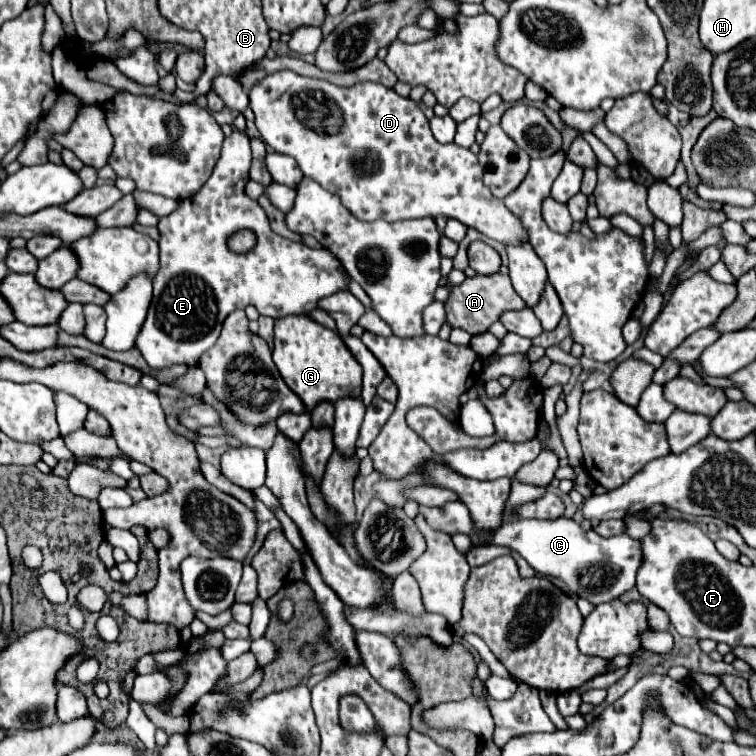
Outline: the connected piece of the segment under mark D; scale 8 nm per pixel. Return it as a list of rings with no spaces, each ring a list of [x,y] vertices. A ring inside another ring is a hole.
[[[283,70],[269,74],[253,86],[249,100],[249,106],[255,112],[255,124],[265,144],[275,152],[295,158],[301,172],[325,186],[331,194],[337,194],[341,204],[349,208],[355,218],[399,222],[409,218],[445,216],[455,218],[503,244],[521,244],[527,240],[521,222],[505,208],[503,200],[493,198],[491,190],[483,184],[483,170],[477,156],[469,148],[457,146],[455,142],[437,142],[419,104],[411,98],[399,96],[393,88],[377,82],[337,86]]]

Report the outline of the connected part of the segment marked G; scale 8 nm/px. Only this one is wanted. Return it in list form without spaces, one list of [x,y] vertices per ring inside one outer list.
[[[289,314],[289,318],[275,320],[275,346],[273,346],[273,362],[277,364],[285,384],[305,402],[307,412],[321,400],[335,402],[343,396],[353,396],[361,392],[361,366],[351,354],[351,350],[345,346],[341,336],[335,330],[325,328],[323,324],[315,322],[309,314]]]

